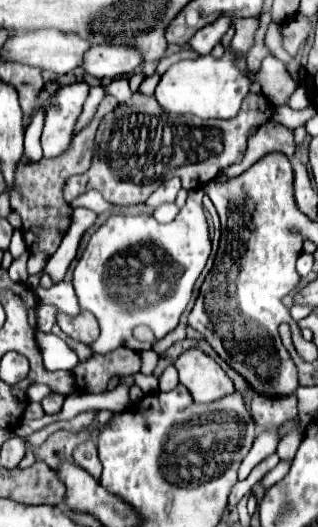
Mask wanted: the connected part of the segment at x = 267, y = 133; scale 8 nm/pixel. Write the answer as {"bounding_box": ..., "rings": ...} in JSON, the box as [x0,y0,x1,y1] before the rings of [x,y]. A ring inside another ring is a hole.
{"bounding_box":[219,120,295,180],"rings":[[[271,120],[271,124],[265,124],[255,132],[255,136],[249,138],[247,150],[243,154],[243,160],[233,164],[229,170],[223,170],[219,180],[229,180],[233,176],[239,176],[241,172],[249,170],[257,160],[267,156],[267,152],[281,152],[285,156],[293,156],[295,142],[293,142],[293,130],[285,128],[283,124]]]}

